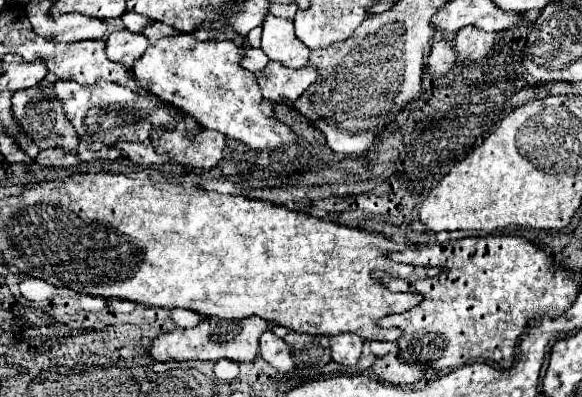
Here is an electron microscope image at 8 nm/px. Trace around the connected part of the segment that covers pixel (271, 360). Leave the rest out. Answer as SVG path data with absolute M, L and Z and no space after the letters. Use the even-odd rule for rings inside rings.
M265 332L259 338L259 346L261 346L261 356L267 364L271 364L273 368L277 368L283 374L293 370L293 360L291 360L289 348L285 346L285 342L279 336L275 336L273 332Z

